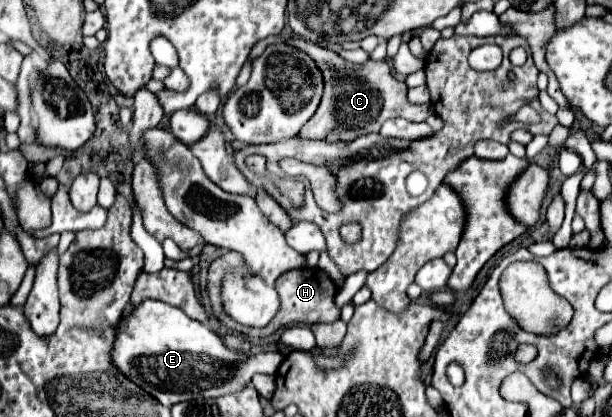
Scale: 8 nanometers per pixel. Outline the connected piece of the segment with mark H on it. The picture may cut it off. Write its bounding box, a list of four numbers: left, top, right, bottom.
[243,268,341,338]

